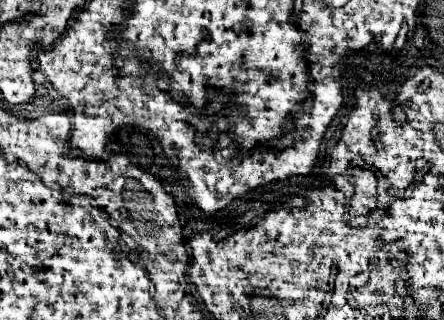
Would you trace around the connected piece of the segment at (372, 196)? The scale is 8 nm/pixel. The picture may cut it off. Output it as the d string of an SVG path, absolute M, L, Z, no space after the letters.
M359 167L352 168L352 176L355 179L355 194L351 199L352 201L350 201L351 207L348 208L348 213L352 217L367 215L377 208L378 181L373 171L364 170Z

